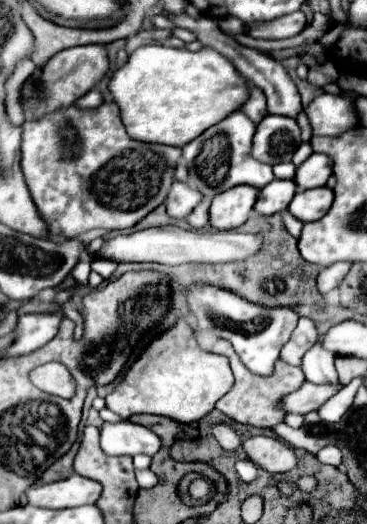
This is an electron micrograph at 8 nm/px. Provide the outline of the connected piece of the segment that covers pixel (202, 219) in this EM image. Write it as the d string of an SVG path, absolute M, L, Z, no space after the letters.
M204 197L202 203L196 205L196 209L186 217L186 221L188 221L188 225L190 225L192 229L202 229L202 227L206 227L206 223L208 223L208 207L210 207L210 201L212 201L212 199Z

